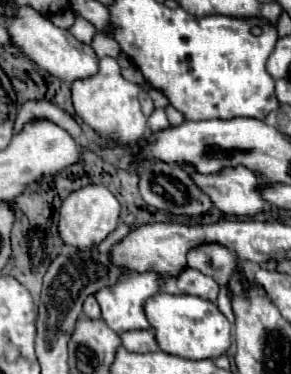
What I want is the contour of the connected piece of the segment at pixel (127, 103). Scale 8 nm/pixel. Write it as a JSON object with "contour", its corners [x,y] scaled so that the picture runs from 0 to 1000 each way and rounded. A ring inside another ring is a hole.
{"contour":[[[344,155],[337,193],[323,203],[247,219],[247,273],[261,305],[289,321],[289,332],[330,348],[351,369],[378,369],[378,358],[405,358],[419,380],[447,385],[460,380],[460,369],[488,369],[488,358],[502,358],[509,348],[502,310],[481,294],[474,246],[509,243],[515,235],[519,227],[505,217],[488,230],[440,225],[440,214],[426,214],[412,198],[412,176],[399,155]]]}

